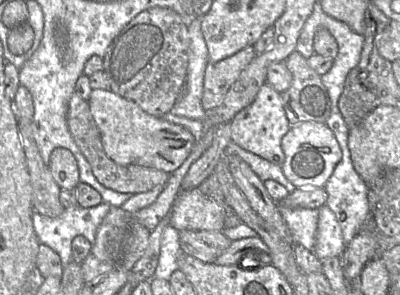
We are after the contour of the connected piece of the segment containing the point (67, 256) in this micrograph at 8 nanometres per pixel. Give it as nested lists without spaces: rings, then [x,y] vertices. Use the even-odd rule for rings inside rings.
[[[102,202],[99,205],[90,208],[84,208],[77,205],[75,207],[65,208],[64,212],[55,218],[34,211],[32,221],[39,242],[53,249],[60,256],[62,265],[65,266],[73,260],[73,239],[78,235],[82,235],[93,245],[97,229],[110,209],[111,205],[106,202]]]

